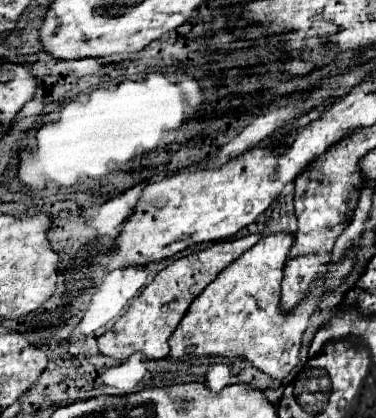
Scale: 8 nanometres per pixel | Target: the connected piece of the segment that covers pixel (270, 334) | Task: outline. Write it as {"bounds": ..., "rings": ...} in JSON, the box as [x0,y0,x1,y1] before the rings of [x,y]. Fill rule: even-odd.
{"bounds":[168,234,320,380],"rings":[[[274,234],[260,238],[234,264],[218,274],[218,280],[206,288],[190,306],[190,312],[170,336],[168,358],[178,360],[186,356],[228,356],[244,358],[254,368],[274,380],[284,380],[298,364],[302,334],[308,318],[318,308],[320,300],[310,300],[302,308],[294,308],[294,316],[278,312],[278,296],[284,262],[288,258],[292,238],[290,234]]]}

